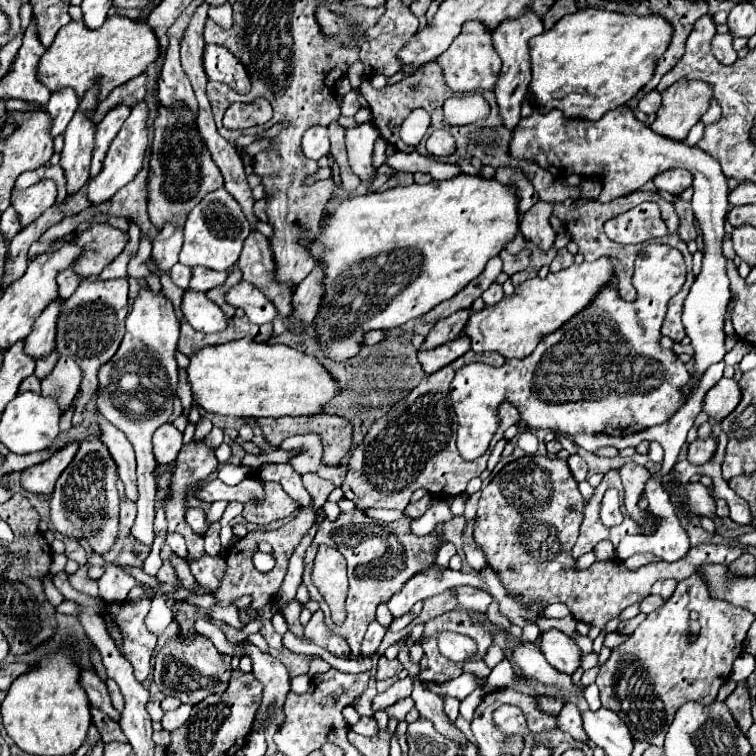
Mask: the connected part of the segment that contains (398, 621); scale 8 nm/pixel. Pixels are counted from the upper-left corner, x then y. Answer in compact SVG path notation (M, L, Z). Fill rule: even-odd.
M418 602L418 604L414 604L414 608L408 612L408 614L402 614L402 616L398 616L398 618L394 618L392 622L390 622L390 628L388 630L392 630L392 632L400 632L400 630L404 630L418 614L422 612L422 602Z

